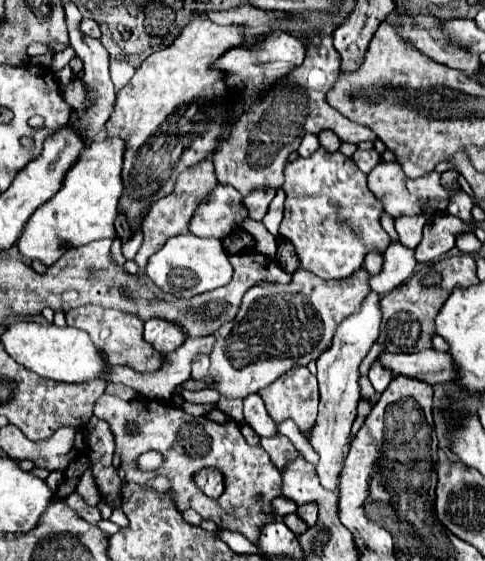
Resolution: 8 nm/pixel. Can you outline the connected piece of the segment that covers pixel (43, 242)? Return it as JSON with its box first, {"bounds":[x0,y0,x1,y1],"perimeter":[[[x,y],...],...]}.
{"bounds":[19,137,125,267],"perimeter":[[[121,137],[93,141],[93,145],[83,149],[77,163],[67,171],[63,187],[29,217],[23,235],[19,237],[19,251],[23,257],[39,259],[49,267],[57,257],[61,257],[61,253],[65,253],[61,243],[79,247],[103,237],[115,239],[113,223],[117,217],[117,203],[123,193],[123,153],[125,141],[121,141]]]}

